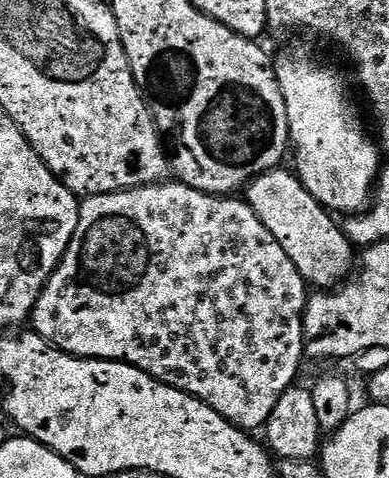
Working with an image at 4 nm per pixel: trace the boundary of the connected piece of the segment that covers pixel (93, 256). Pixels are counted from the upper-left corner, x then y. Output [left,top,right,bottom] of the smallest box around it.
[34,183,309,431]

